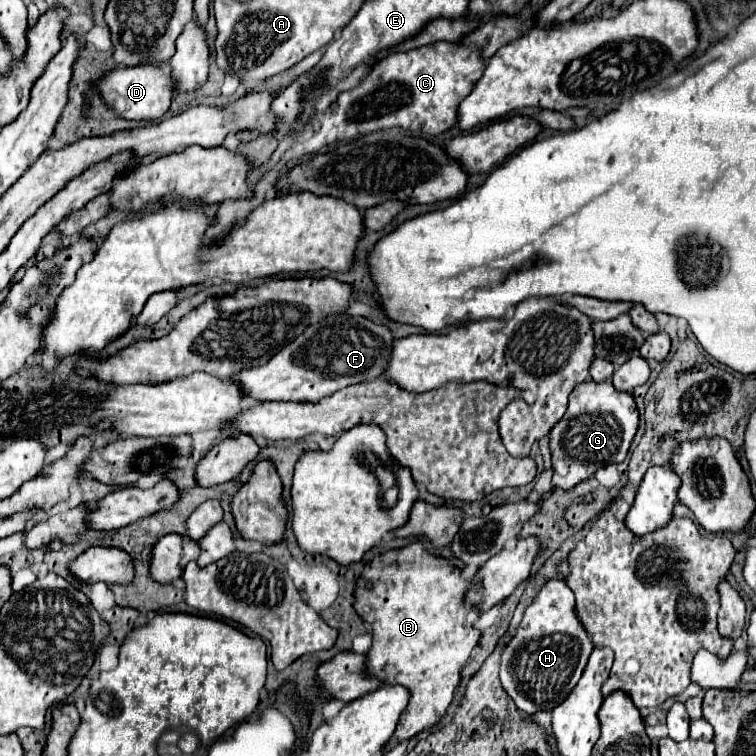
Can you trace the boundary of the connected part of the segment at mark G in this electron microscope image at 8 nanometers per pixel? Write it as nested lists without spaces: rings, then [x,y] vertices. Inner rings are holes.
[[[584,382],[570,394],[566,414],[550,432],[552,452],[552,484],[556,488],[572,488],[590,478],[598,468],[618,464],[626,458],[628,446],[638,430],[638,410],[630,392],[618,392],[612,382]]]

